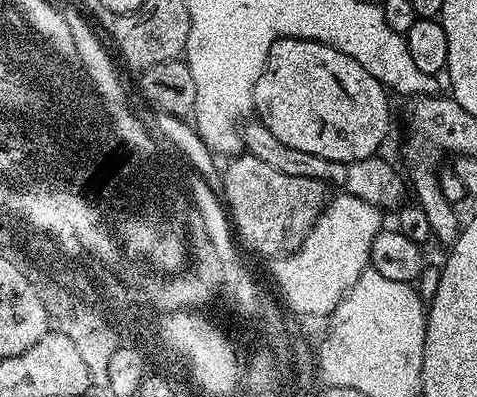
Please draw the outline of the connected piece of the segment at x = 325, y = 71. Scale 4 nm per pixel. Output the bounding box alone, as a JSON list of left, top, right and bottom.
[253,38,391,162]

